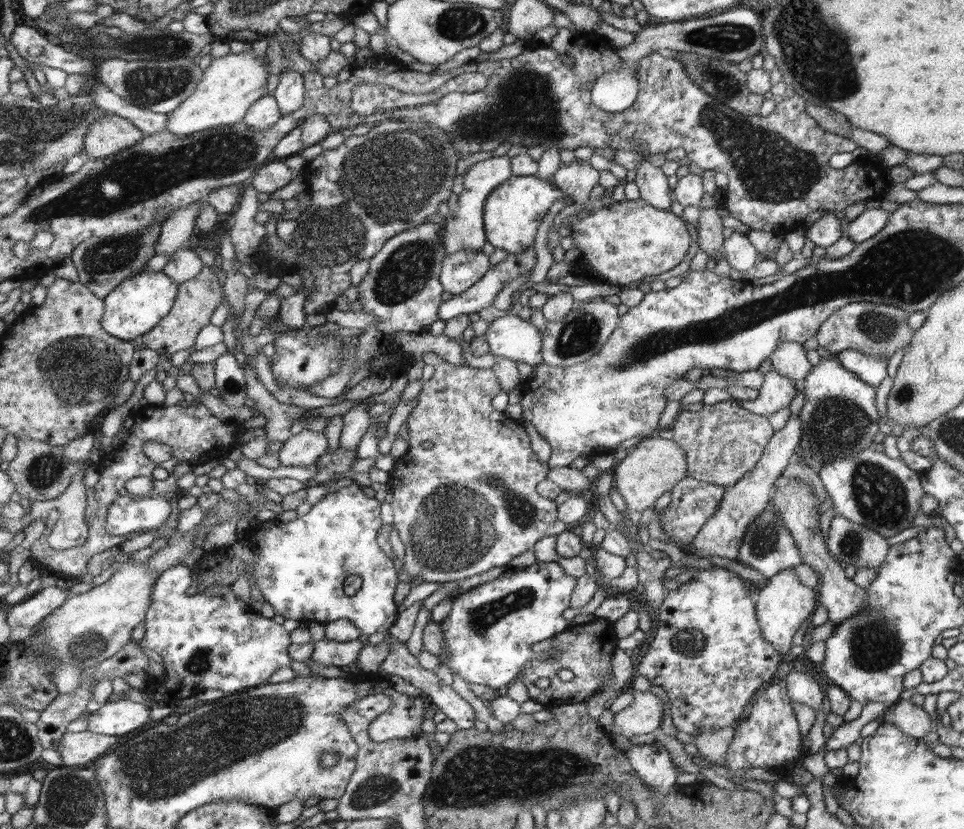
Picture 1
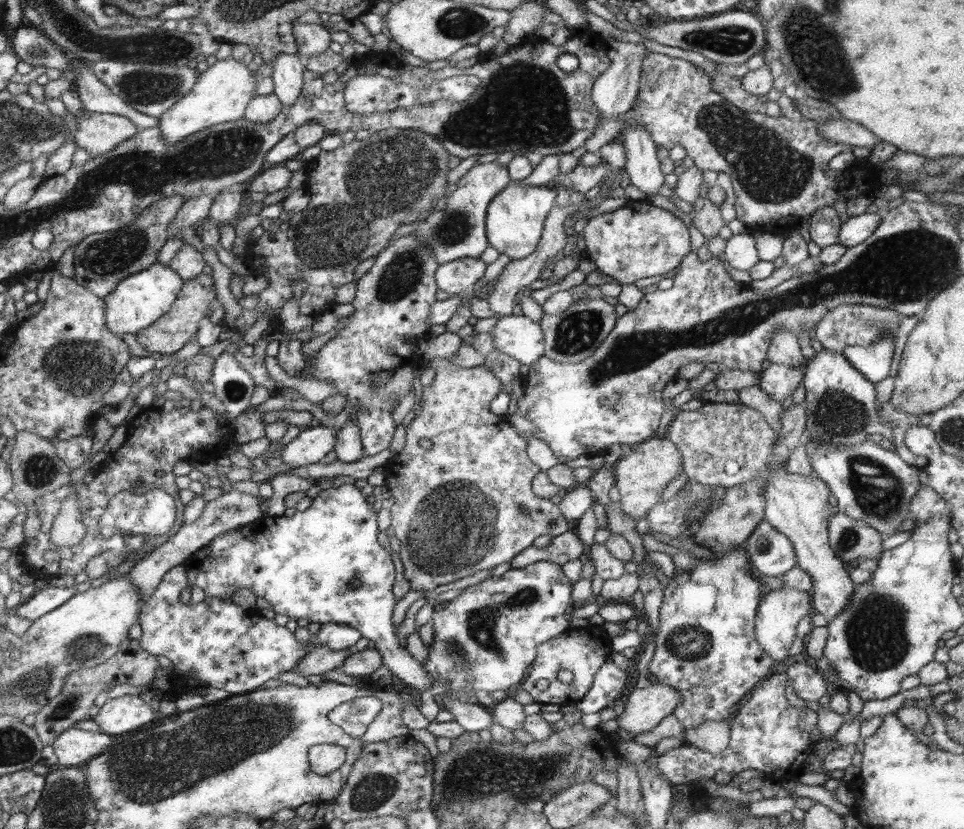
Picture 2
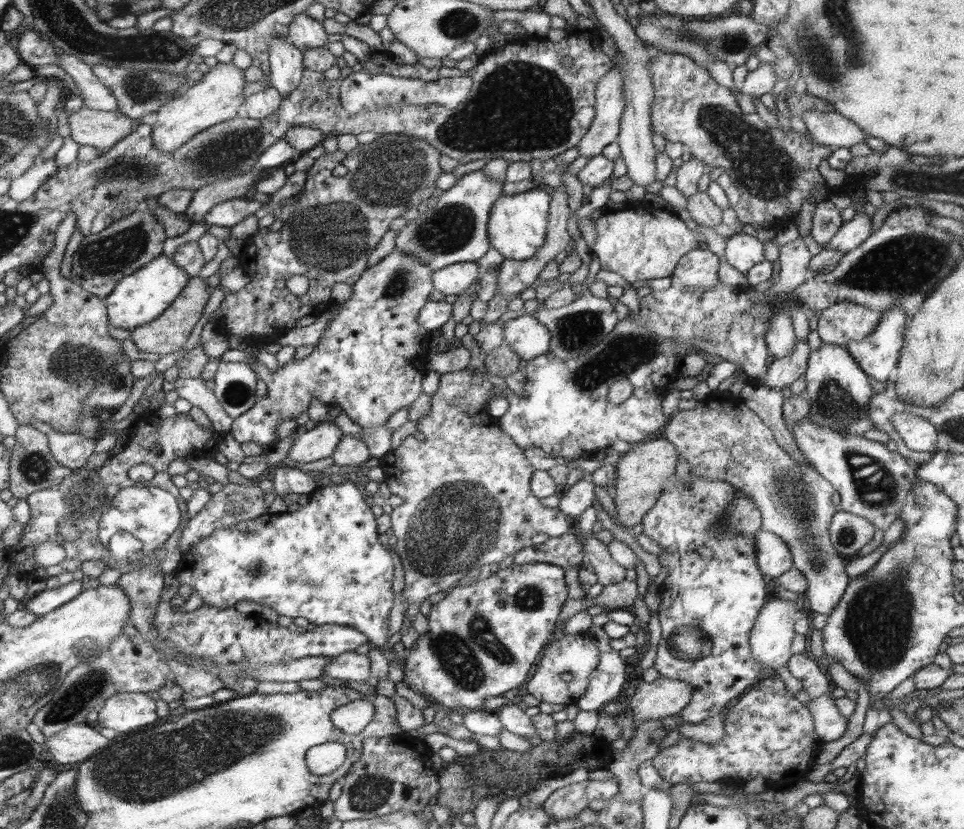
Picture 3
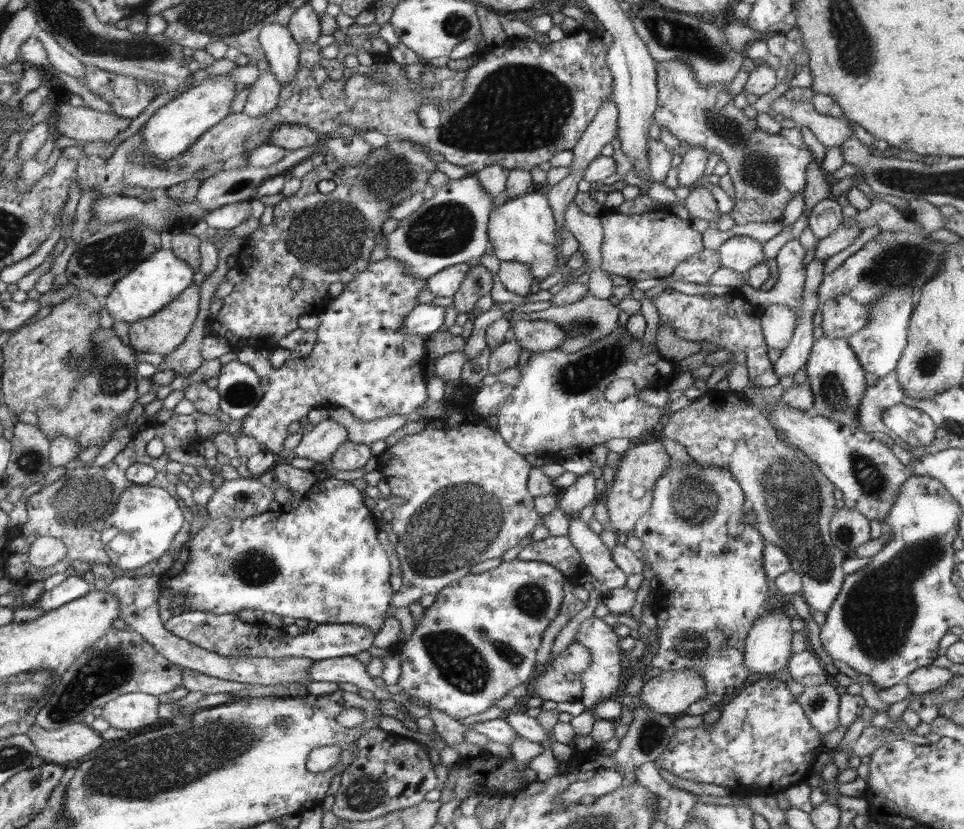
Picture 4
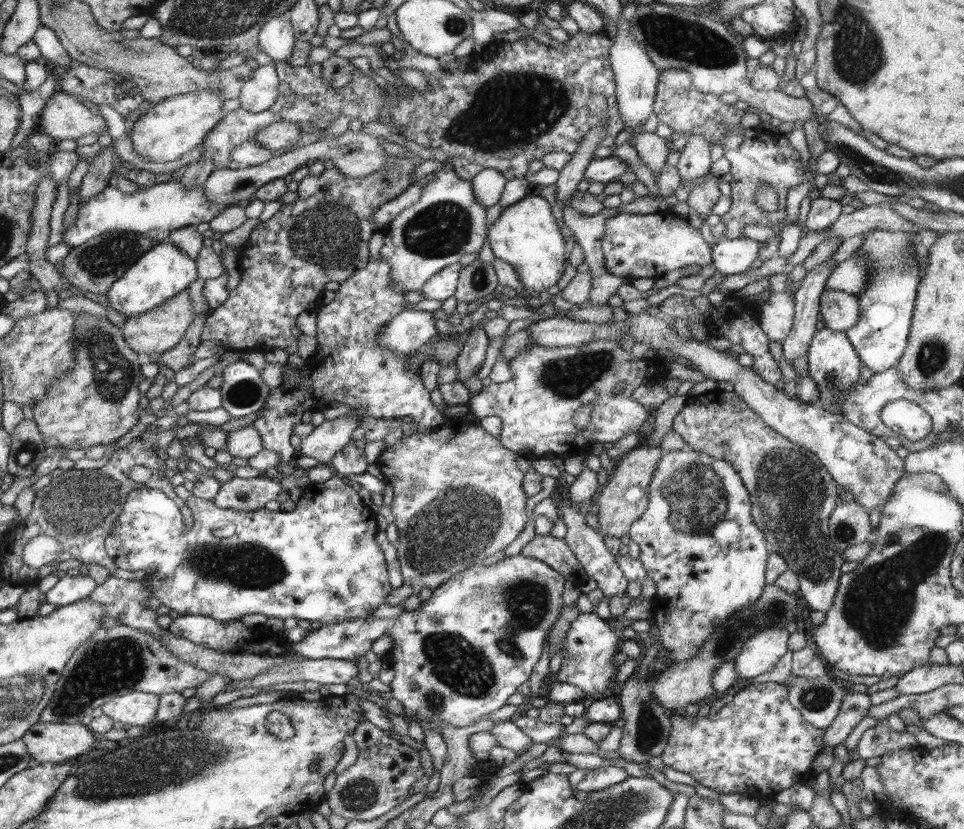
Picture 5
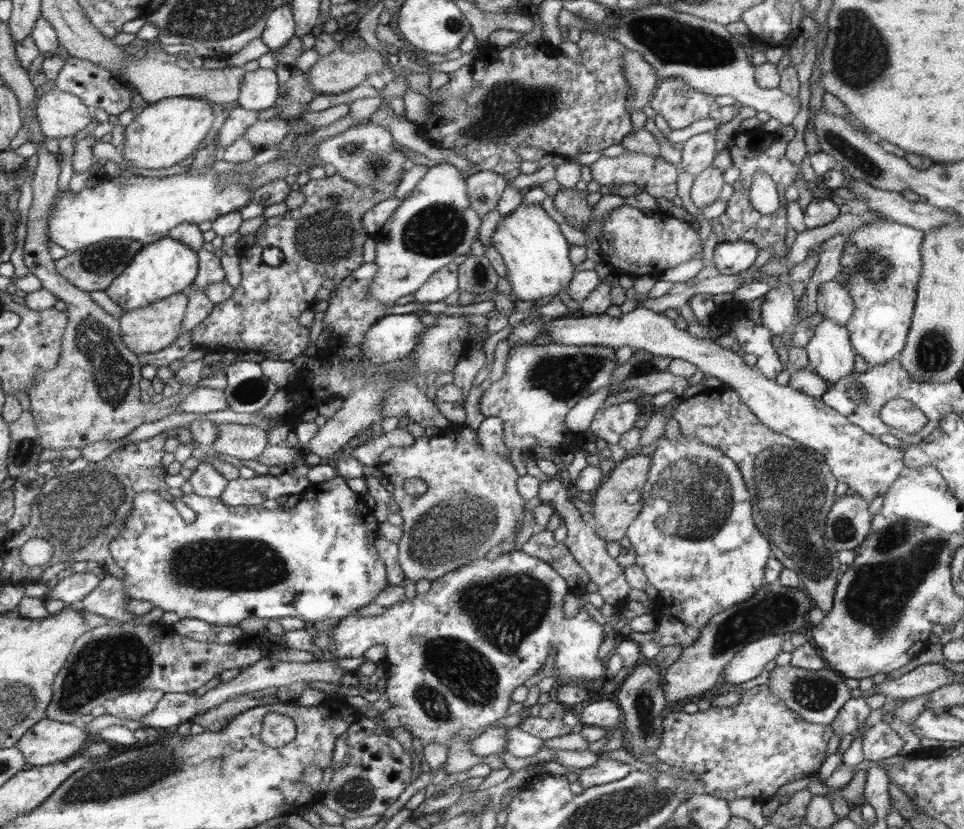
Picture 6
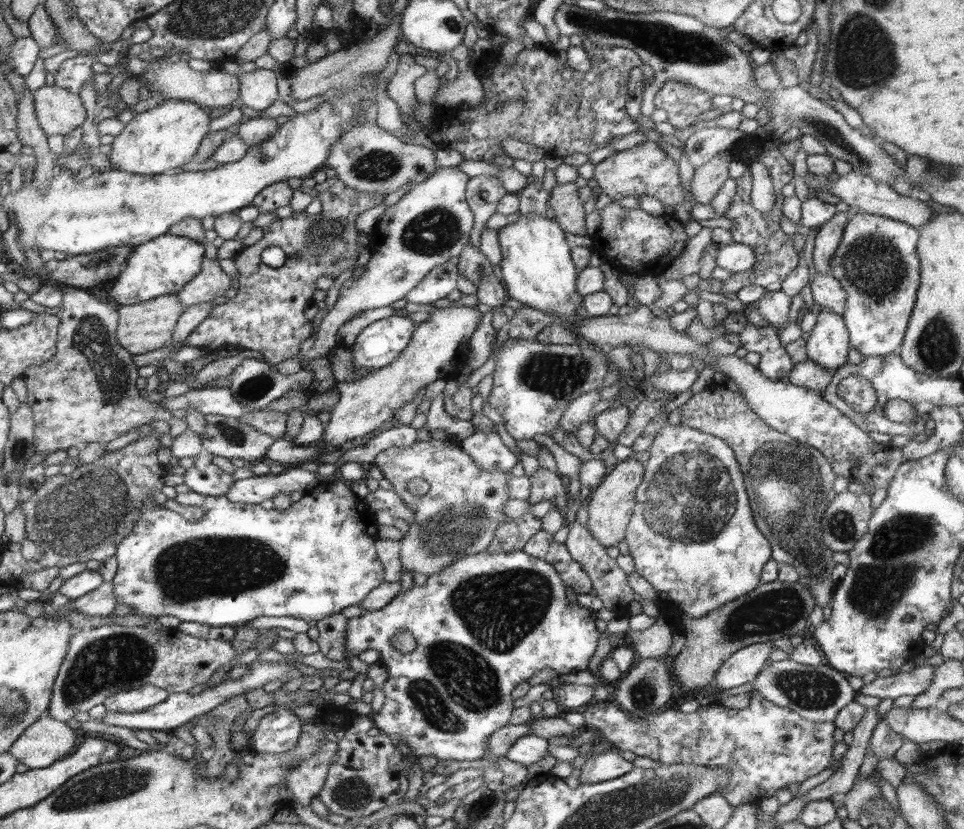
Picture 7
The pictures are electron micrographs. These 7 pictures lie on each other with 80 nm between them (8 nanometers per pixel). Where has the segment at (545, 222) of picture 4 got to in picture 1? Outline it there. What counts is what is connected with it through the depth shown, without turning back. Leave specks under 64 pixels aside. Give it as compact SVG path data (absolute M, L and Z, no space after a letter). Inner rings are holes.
M535 174L530 176L512 175L499 184L487 197L483 206L483 223L487 239L496 248L502 248L509 254L525 251L534 244L536 231L548 208L564 194L551 181L539 179Z

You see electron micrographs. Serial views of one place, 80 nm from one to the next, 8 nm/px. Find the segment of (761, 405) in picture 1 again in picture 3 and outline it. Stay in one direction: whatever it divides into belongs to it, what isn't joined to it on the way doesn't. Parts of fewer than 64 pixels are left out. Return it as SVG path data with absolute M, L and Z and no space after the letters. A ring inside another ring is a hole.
M798 340L790 356L774 359L772 364L765 368L763 384L780 391L786 386L791 386L806 372L810 351L807 341Z

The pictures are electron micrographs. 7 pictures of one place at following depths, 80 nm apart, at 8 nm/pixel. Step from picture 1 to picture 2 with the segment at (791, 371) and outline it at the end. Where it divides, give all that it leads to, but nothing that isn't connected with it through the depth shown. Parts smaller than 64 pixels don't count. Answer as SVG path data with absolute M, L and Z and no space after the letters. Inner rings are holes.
M779 328L772 337L767 359L774 364L785 364L786 366L808 363L808 360L802 355L797 336L785 328Z

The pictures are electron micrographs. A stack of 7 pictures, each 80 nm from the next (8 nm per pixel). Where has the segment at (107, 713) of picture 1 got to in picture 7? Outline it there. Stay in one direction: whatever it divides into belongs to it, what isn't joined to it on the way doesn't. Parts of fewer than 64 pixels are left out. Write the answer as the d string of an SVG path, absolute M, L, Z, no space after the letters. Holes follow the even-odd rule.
M143 684L140 688L132 688L108 696L103 702L107 710L112 712L142 712L156 706L168 698L169 692L153 684Z

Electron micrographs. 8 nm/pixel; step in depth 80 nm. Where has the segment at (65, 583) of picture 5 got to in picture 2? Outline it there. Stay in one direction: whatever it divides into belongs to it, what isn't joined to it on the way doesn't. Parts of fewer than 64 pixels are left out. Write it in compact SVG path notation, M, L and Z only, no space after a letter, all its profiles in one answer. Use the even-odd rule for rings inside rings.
M49 584L47 587L38 590L33 597L22 601L12 612L20 618L25 618L34 623L41 619L41 616L53 612L64 603L68 603L76 594L73 586L53 587Z

